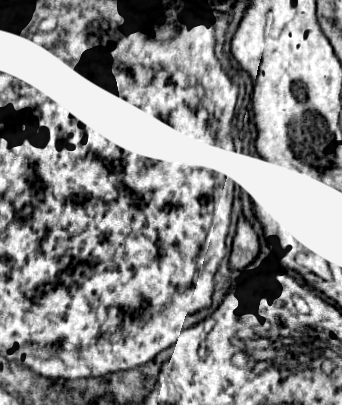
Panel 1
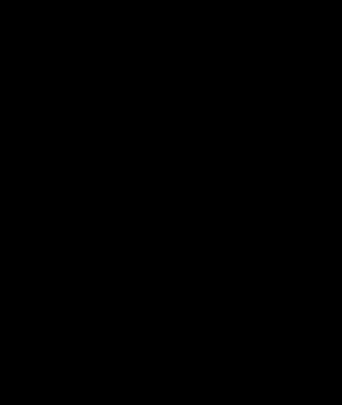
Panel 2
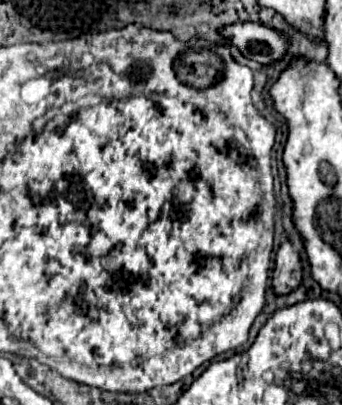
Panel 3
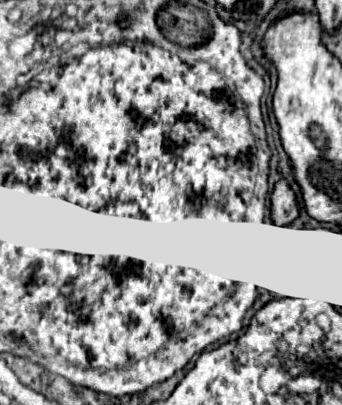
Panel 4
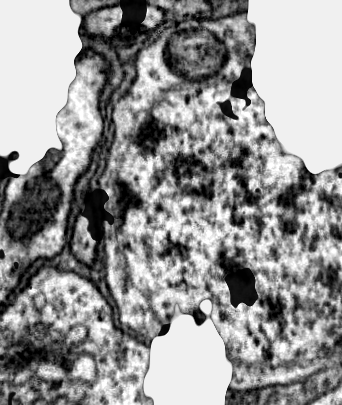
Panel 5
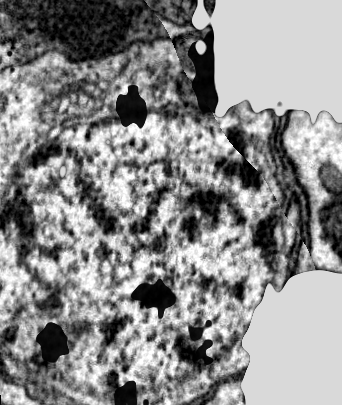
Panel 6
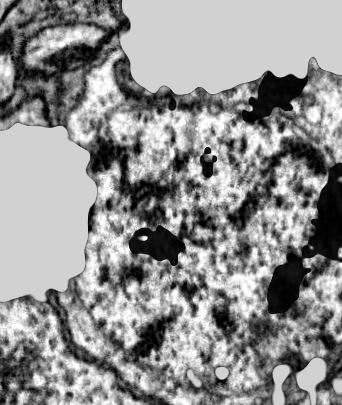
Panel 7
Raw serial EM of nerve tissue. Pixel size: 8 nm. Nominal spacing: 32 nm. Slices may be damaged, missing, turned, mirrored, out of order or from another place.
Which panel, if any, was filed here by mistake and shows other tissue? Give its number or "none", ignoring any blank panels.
none

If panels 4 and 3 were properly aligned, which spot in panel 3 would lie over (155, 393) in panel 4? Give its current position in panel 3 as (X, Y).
(161, 396)

